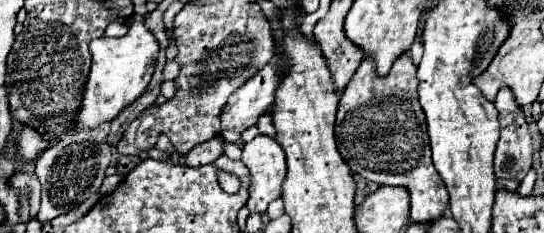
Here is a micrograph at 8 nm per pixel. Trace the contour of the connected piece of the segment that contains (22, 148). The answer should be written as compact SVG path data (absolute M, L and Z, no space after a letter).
M23 127L21 135L19 135L19 155L23 161L31 161L37 159L41 155L41 151L45 151L51 143L43 143L43 139L39 139L39 135L35 135L31 131L31 127Z

